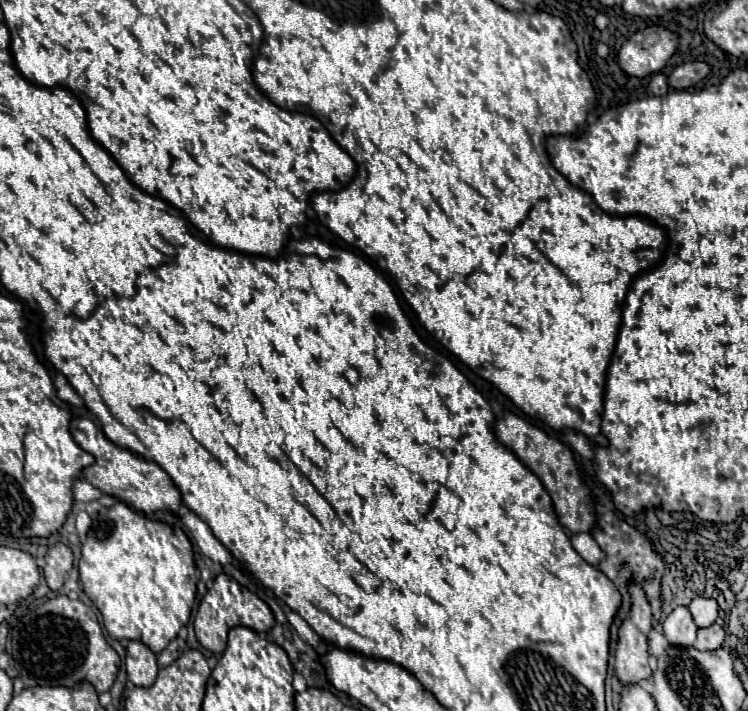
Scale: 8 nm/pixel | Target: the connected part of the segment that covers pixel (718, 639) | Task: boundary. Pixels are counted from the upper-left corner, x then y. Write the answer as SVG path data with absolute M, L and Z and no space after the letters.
M713 624L713 626L709 626L709 628L701 628L701 630L697 632L697 640L695 640L693 646L695 646L697 650L719 650L719 648L731 650L731 648L727 646L727 642L725 642L725 630L723 630L723 626L719 626L719 624Z

